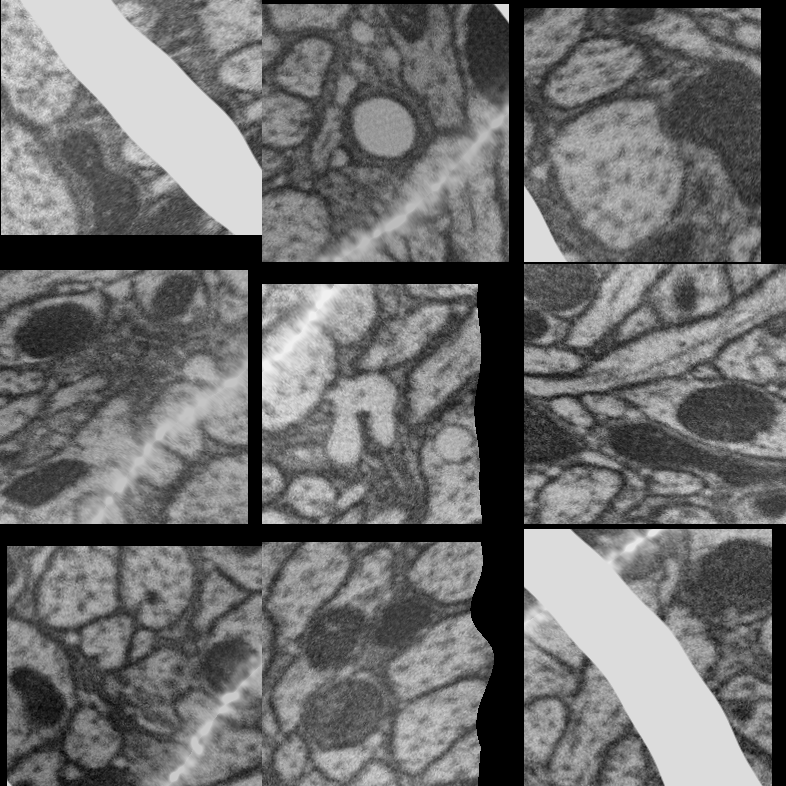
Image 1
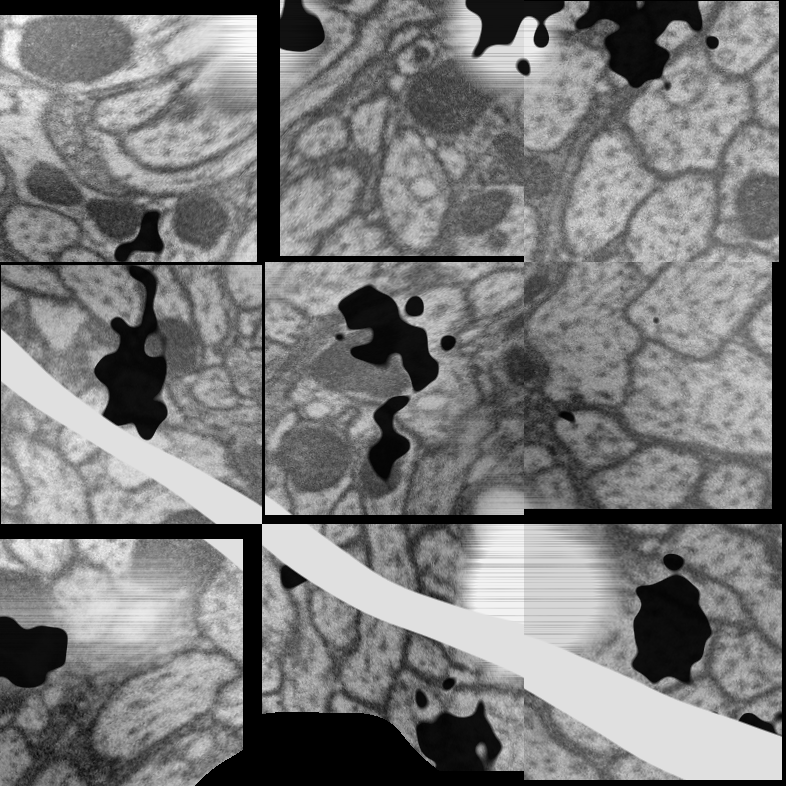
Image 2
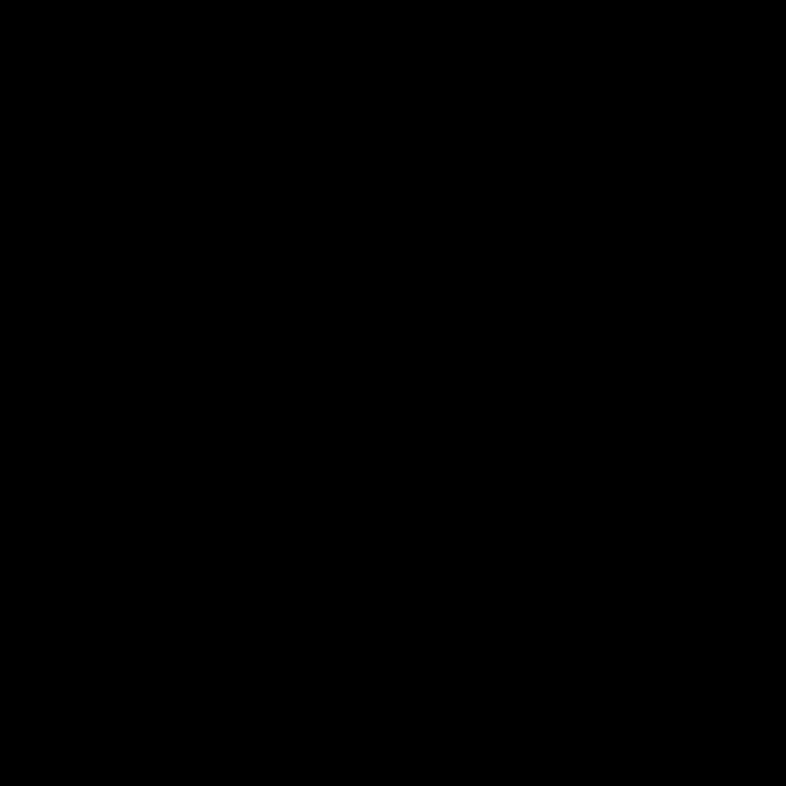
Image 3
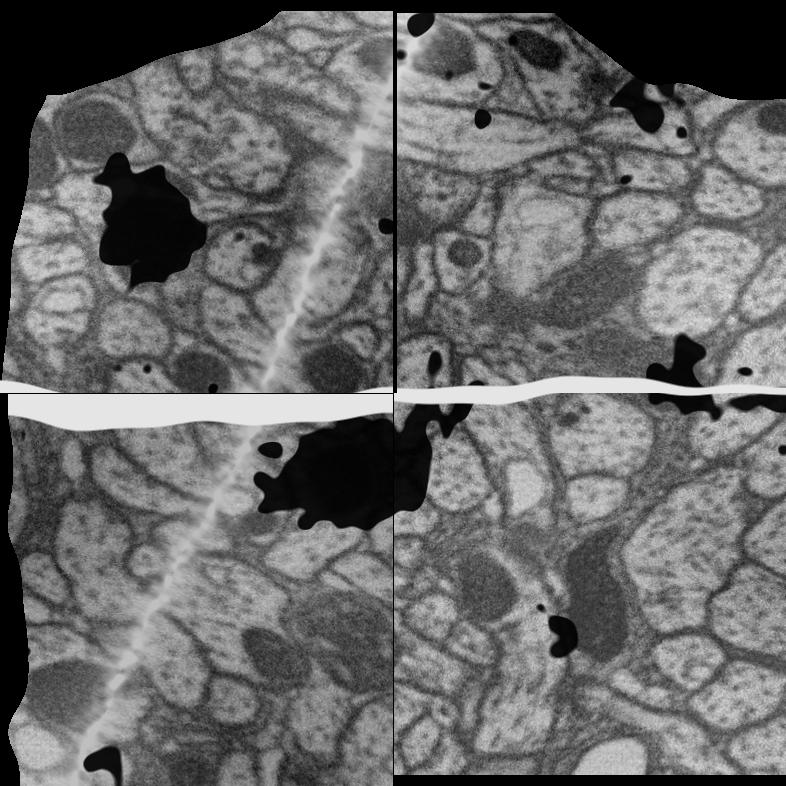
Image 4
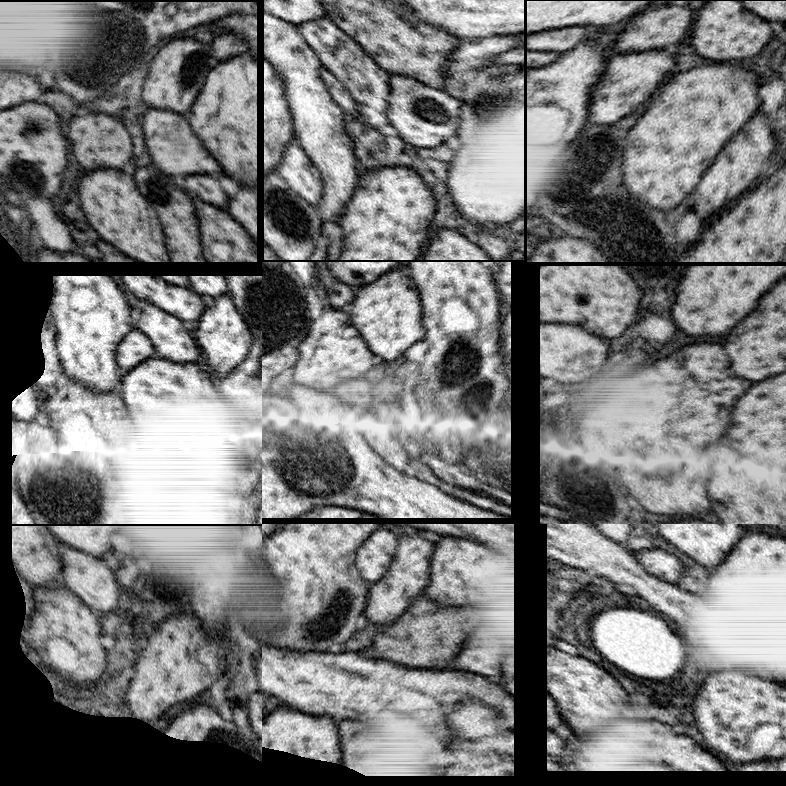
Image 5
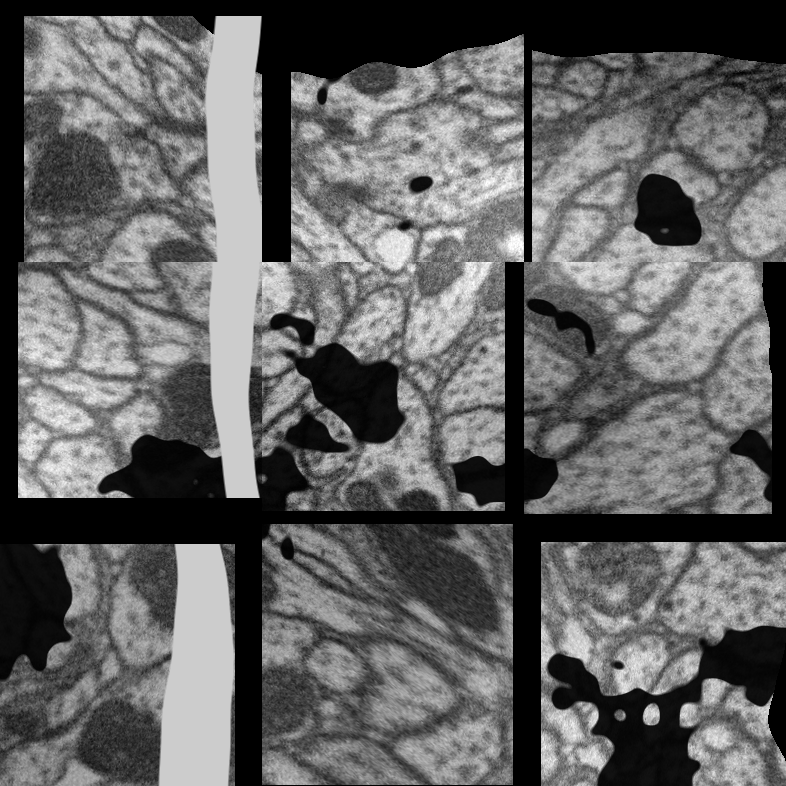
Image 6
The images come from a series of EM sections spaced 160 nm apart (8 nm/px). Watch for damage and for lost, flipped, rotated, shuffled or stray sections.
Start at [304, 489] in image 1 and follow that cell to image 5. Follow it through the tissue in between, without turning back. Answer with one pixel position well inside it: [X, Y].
[136, 347]

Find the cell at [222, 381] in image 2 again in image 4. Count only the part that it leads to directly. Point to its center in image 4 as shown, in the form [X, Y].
[370, 574]

